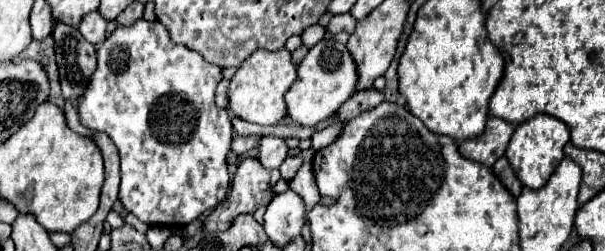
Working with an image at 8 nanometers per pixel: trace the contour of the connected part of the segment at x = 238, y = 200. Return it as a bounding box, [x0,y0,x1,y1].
[203,157,281,231]

